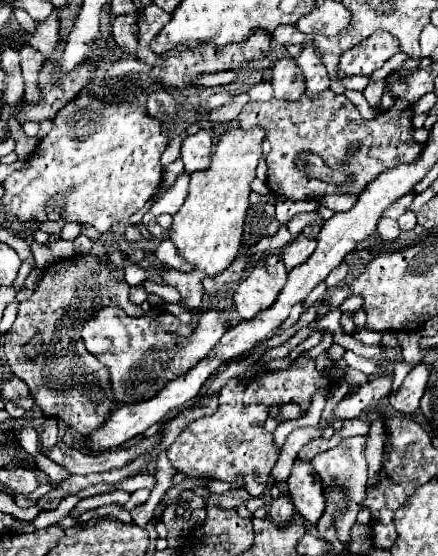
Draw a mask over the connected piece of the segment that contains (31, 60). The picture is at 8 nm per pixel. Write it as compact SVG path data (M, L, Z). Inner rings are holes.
M21 48L21 70L25 78L25 100L27 102L37 102L39 90L37 90L37 74L39 68L43 66L45 58L39 52L33 52L31 48Z

